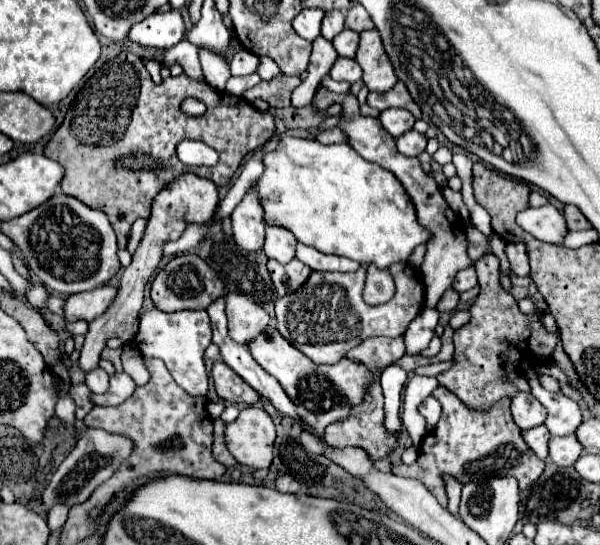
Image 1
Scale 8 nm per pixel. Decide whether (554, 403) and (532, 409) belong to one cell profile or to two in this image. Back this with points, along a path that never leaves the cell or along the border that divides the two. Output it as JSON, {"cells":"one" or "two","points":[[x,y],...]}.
{"cells":"two","points":[[531,391],[531,393],[544,405],[544,408],[547,410],[547,418],[545,419],[544,423]]}

